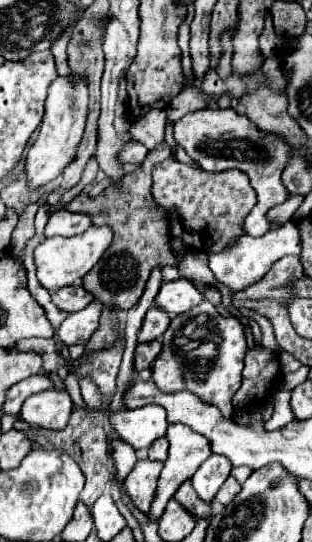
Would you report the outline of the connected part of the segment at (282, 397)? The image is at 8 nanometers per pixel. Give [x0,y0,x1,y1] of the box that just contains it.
[264,390,292,430]

